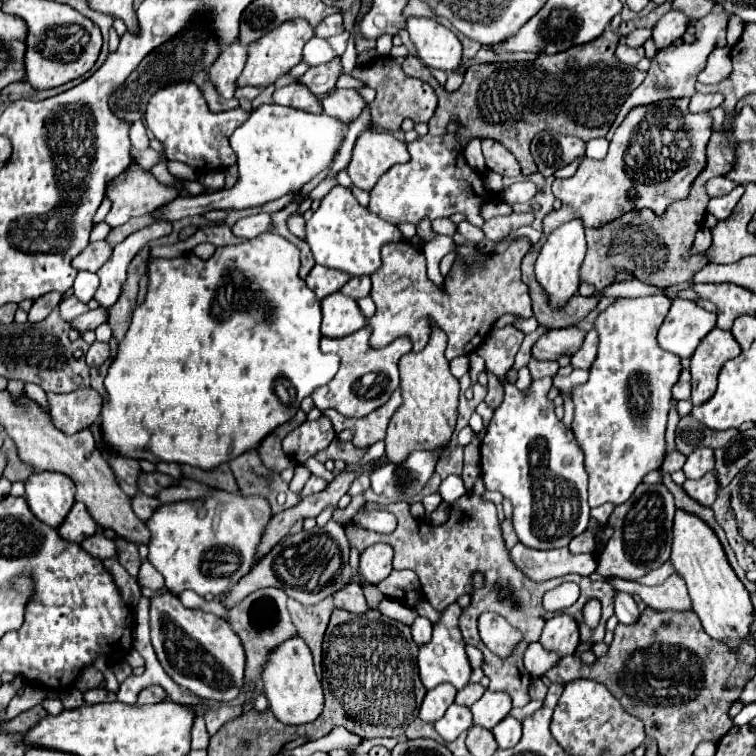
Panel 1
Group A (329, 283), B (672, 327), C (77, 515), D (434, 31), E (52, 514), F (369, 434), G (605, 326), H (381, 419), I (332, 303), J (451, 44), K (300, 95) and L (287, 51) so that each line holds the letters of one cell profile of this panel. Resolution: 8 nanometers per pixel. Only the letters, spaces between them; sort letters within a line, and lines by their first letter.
A
B
C
D J
E
F H
G
I
K
L

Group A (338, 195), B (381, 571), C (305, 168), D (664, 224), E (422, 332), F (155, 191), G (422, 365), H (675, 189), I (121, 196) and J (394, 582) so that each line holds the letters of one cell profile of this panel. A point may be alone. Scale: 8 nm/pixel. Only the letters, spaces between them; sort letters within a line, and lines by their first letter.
A
B
C
D
E
F I
G
H
J

